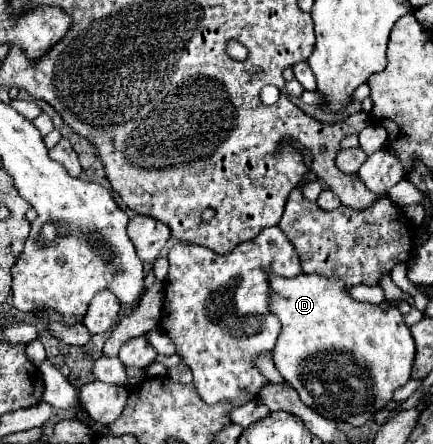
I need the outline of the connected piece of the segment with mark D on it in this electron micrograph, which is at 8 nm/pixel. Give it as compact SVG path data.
M300 274L296 278L280 278L280 276L272 276L270 278L270 286L272 286L272 304L270 304L270 310L280 318L282 322L282 332L278 336L278 342L276 342L276 348L274 348L274 364L278 368L278 372L282 374L282 378L298 392L298 396L304 400L306 406L314 408L318 414L334 420L334 422L348 422L352 426L362 426L366 424L368 420L374 418L374 414L382 408L386 408L390 402L392 402L392 394L396 388L404 386L410 378L412 378L412 364L414 364L414 356L416 356L416 346L414 346L414 340L412 340L412 334L410 334L410 328L404 324L402 320L402 312L398 310L398 306L394 302L380 302L380 304L370 304L370 302L358 302L358 300L352 300L348 296L348 290L346 286L340 282L340 280L334 280L334 278L322 278L322 276L308 276L308 274Z

